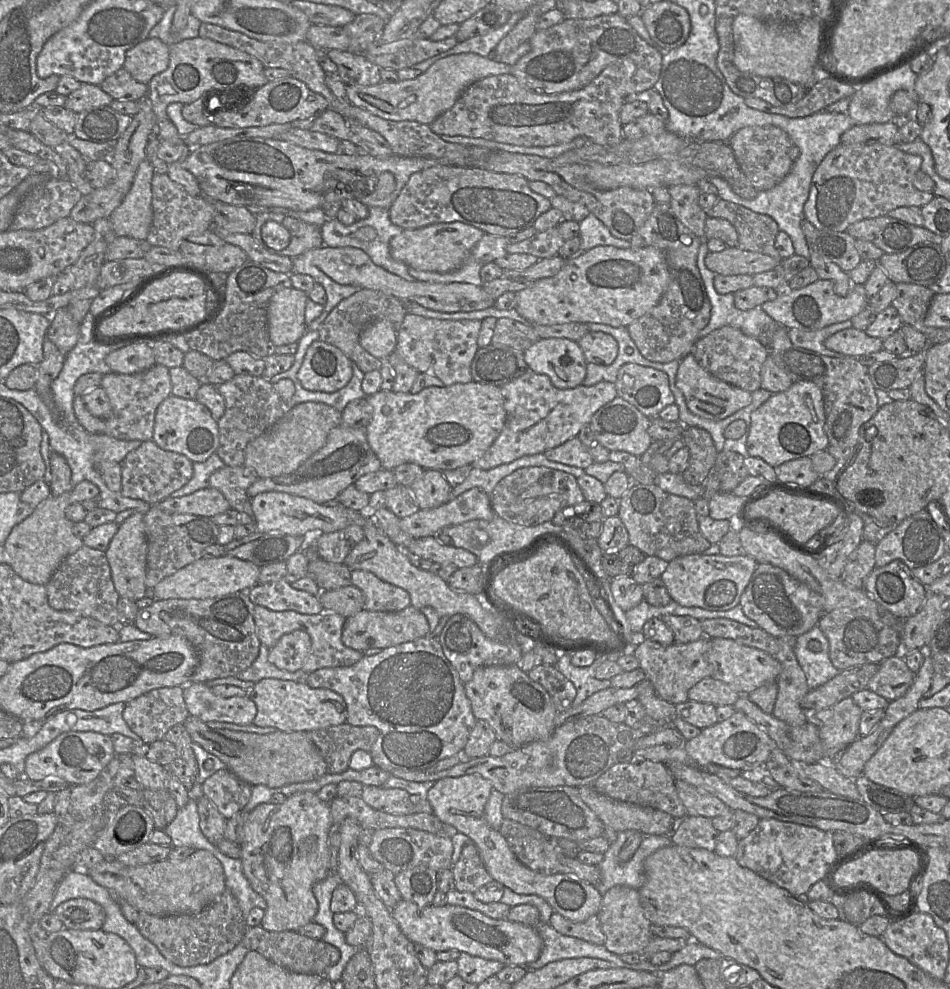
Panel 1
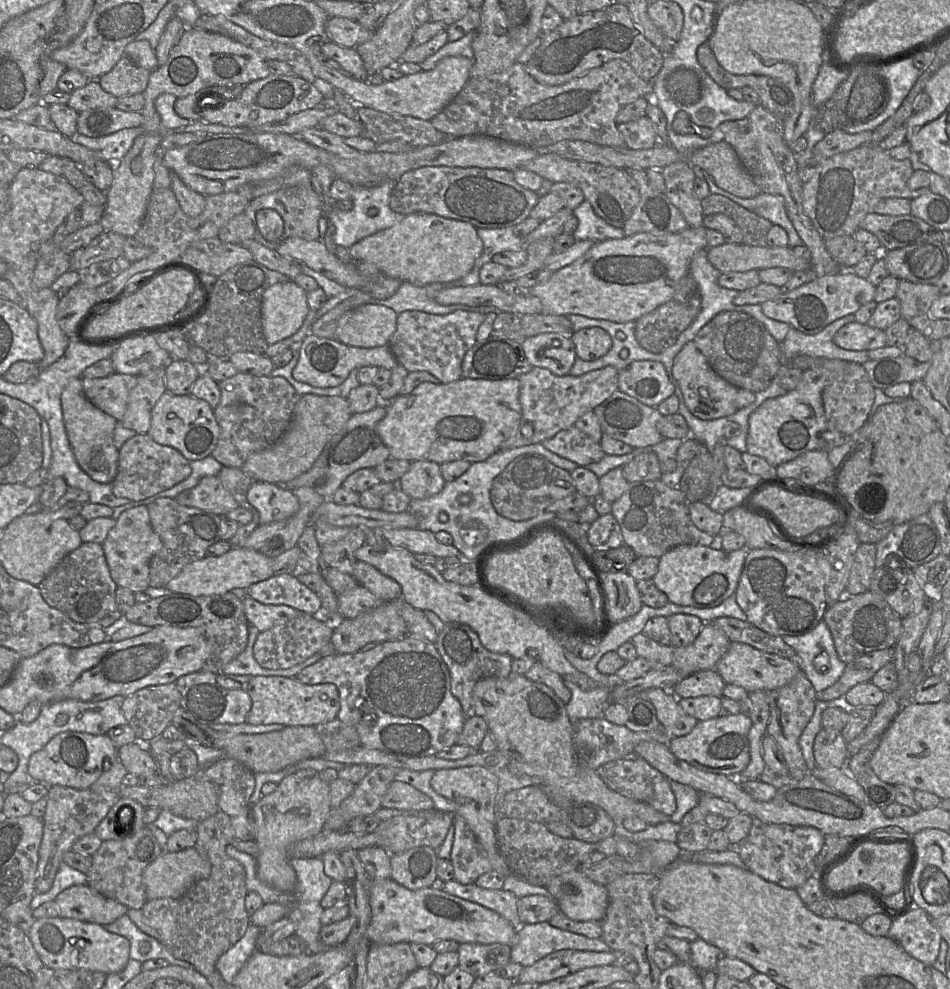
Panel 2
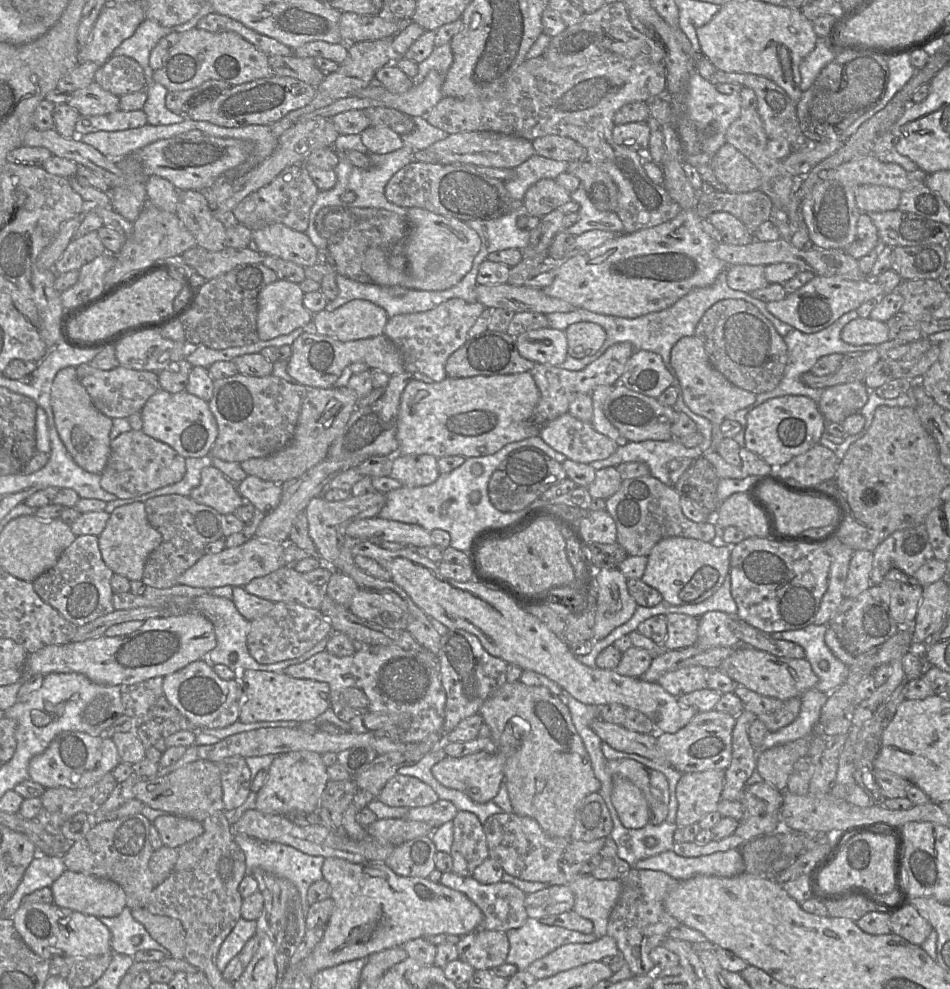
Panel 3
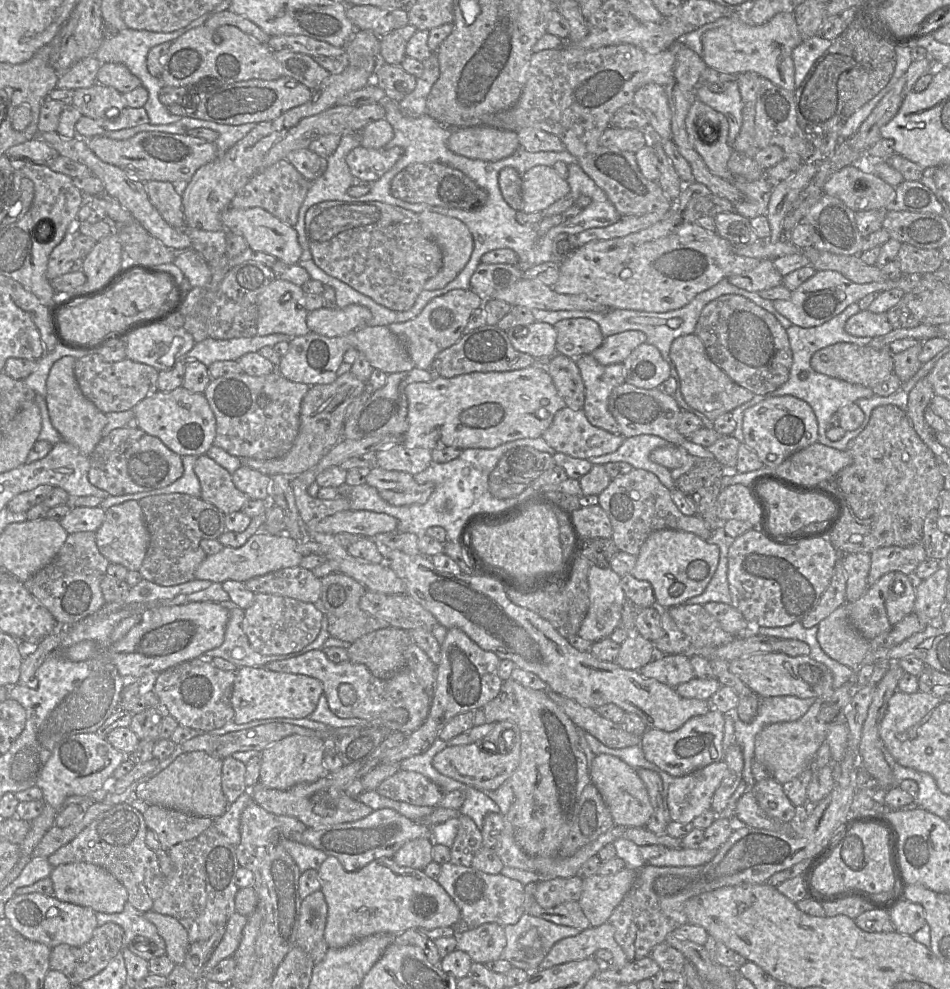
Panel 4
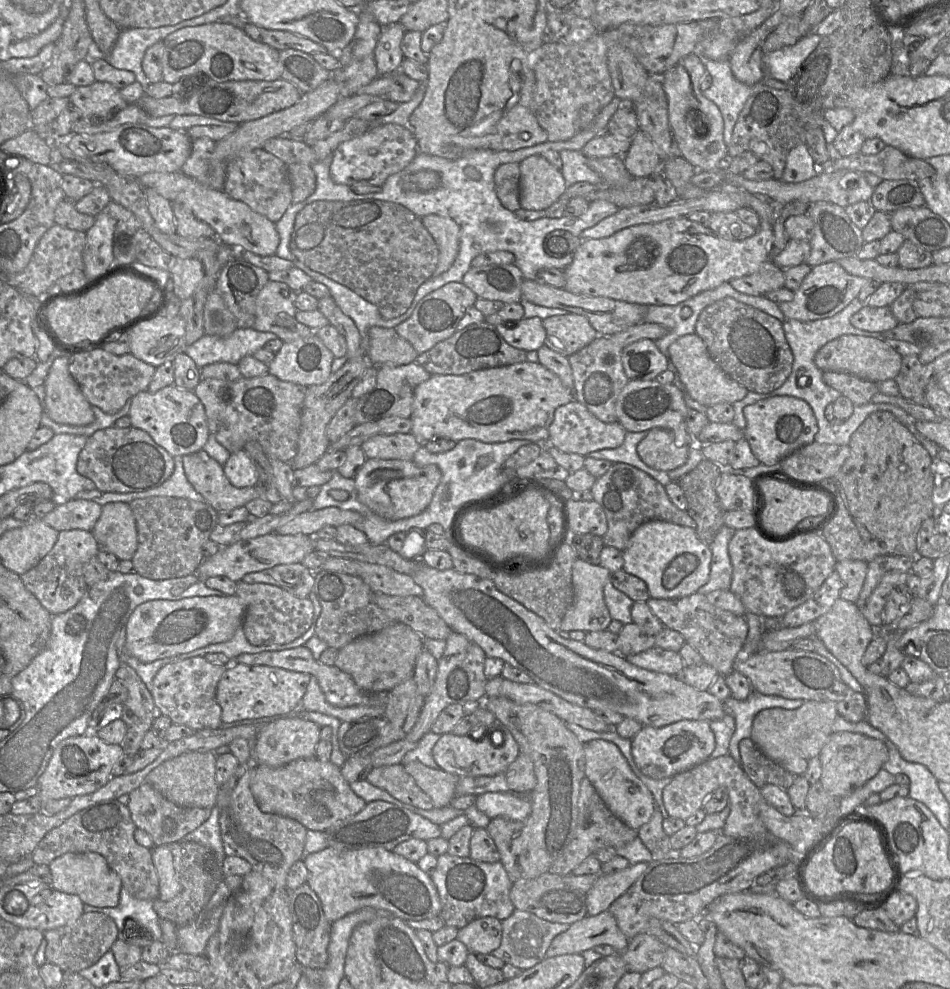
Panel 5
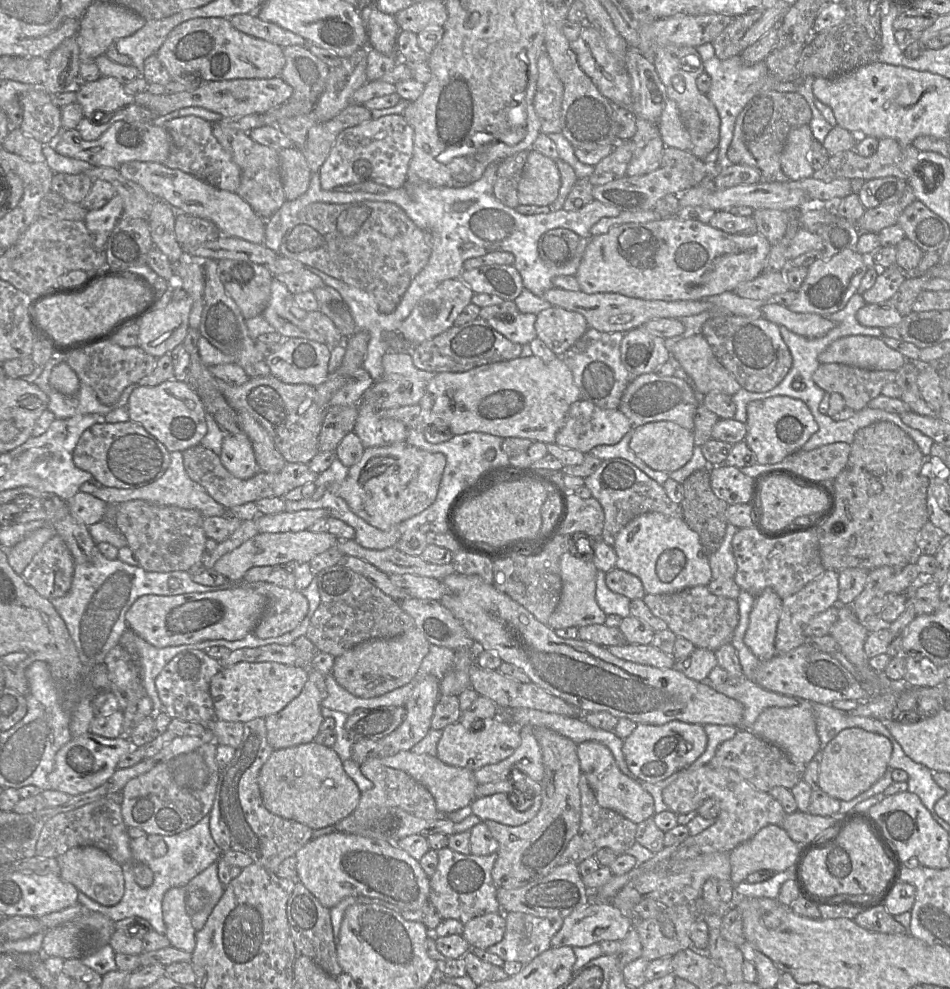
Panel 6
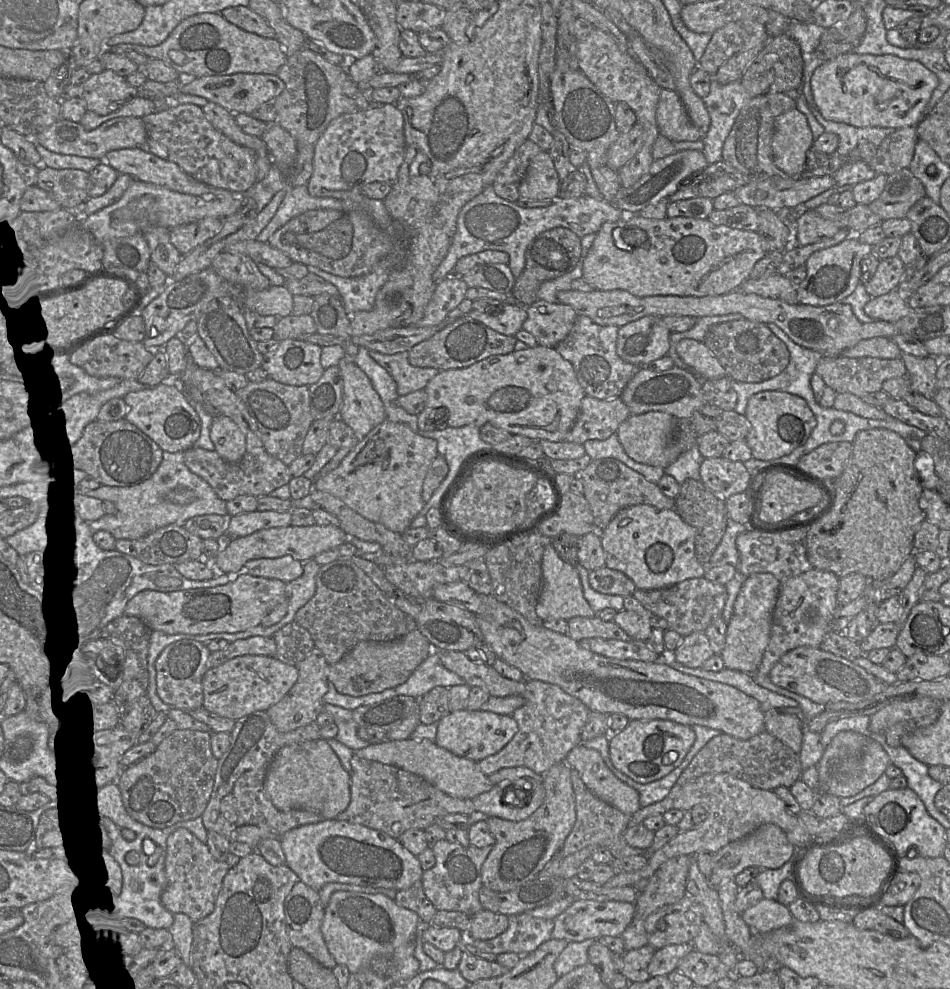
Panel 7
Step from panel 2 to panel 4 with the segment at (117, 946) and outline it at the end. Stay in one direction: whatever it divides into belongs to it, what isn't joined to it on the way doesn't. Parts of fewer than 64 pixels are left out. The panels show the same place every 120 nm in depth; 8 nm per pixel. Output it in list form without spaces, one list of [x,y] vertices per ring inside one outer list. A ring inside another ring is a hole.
[[[41,893],[14,895],[5,904],[4,917],[24,938],[47,945],[51,949],[60,944],[82,946],[93,936],[98,927],[95,911],[86,906],[58,900]]]

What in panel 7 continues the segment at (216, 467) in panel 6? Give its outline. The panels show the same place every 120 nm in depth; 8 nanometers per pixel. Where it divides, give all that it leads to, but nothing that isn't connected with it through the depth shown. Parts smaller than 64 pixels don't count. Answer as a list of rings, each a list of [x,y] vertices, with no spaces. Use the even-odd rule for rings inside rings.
[[[191,447],[184,451],[184,462],[190,471],[205,480],[225,502],[238,496],[268,496],[273,490],[288,485],[292,478],[288,466],[269,455],[262,447],[255,453],[245,451],[241,460],[233,463],[224,460],[215,450]]]

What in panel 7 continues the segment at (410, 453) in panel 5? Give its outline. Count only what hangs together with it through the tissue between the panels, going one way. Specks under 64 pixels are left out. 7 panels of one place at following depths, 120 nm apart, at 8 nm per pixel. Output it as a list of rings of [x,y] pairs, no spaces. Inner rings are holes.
[[[345,357],[337,366],[343,380],[343,401],[338,417],[352,428],[357,440],[361,440],[387,419],[385,408],[371,381],[353,359]]]

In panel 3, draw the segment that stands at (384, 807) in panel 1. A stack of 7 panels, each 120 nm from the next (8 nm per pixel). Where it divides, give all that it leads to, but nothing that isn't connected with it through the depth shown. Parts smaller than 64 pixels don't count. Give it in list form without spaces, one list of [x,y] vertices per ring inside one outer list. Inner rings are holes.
[[[397,773],[384,786],[378,799],[390,807],[417,808],[439,801],[437,793],[426,783]]]

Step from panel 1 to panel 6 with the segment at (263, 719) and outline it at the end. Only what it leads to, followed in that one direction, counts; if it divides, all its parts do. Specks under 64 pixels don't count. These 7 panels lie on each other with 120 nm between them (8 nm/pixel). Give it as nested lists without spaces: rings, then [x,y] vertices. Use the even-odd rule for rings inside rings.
[[[239,662],[222,668],[210,681],[216,719],[246,723],[276,714],[301,693],[307,678],[306,669],[278,662]]]

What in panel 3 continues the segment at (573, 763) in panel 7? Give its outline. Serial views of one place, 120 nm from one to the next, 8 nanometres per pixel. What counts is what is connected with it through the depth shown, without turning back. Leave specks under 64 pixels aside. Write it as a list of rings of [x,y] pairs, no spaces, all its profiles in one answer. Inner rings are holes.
[[[612,777],[611,800],[624,827],[638,829],[650,822],[643,793],[626,778]]]

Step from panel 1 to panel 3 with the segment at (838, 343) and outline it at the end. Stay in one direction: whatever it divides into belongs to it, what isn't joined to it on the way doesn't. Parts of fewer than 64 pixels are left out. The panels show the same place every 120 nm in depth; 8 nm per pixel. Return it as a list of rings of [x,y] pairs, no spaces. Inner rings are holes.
[[[857,317],[843,327],[841,339],[851,345],[879,345],[890,338],[888,326],[885,322],[873,320],[870,317]]]

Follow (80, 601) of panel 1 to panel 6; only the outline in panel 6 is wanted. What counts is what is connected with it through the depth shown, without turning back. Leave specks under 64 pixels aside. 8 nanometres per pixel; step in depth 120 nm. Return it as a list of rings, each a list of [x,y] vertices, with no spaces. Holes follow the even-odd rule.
[[[55,534],[50,538],[32,558],[27,565],[22,577],[33,587],[41,596],[52,600],[65,596],[72,584],[75,561],[63,539]]]

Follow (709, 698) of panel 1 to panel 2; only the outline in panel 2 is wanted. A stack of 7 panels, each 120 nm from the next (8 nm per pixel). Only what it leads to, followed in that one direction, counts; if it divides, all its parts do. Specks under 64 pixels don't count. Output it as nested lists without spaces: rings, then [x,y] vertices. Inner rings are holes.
[[[715,669],[703,670],[680,680],[673,688],[676,698],[698,696],[723,697],[726,683]]]

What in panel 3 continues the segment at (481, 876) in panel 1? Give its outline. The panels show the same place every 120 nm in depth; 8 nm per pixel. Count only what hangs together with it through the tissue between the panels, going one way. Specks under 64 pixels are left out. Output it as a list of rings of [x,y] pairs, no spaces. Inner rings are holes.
[[[458,811],[453,819],[454,838],[450,855],[453,872],[473,877],[474,870],[489,857],[483,826],[473,813]]]

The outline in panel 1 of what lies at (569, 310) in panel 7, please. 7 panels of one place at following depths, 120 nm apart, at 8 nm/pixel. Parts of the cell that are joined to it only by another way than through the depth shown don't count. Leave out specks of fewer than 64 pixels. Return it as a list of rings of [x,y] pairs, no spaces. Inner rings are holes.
[[[588,332],[578,342],[587,363],[610,365],[618,354],[618,343],[609,334]]]

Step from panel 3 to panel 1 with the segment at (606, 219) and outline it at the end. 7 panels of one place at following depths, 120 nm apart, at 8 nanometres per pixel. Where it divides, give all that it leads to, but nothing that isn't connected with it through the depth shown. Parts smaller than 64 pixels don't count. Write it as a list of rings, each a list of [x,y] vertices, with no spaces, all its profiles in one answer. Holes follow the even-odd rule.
[[[592,213],[579,222],[579,237],[578,254],[597,246],[613,246],[620,249],[631,247],[630,241],[614,237],[608,228]]]

